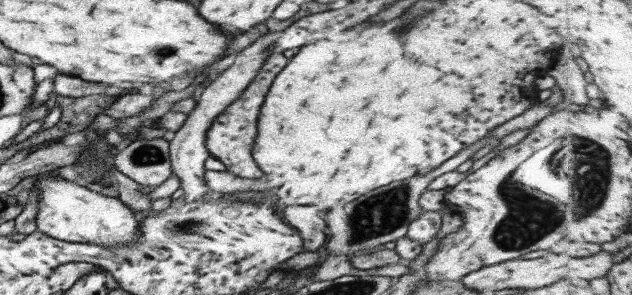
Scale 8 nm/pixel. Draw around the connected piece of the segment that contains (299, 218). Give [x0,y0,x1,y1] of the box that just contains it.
[284,205,327,252]

